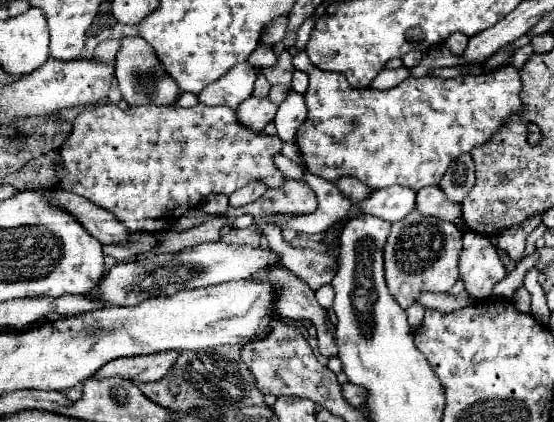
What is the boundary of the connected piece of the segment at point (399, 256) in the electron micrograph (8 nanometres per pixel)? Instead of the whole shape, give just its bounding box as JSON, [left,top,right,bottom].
[384,210,464,308]

